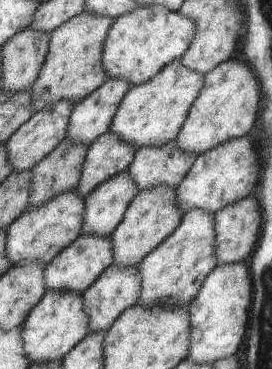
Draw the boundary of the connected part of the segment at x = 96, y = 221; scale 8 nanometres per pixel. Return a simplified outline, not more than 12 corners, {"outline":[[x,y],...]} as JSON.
{"outline":[[129,172],[85,198],[82,234],[110,236],[137,197]]}

